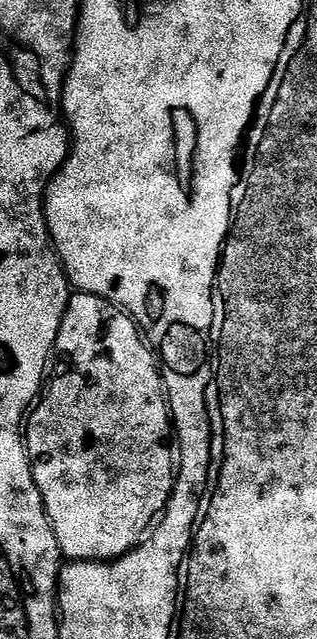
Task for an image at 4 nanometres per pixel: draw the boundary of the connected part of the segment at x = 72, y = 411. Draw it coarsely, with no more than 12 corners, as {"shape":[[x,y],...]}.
{"shape":[[75,292],[24,425],[70,561],[130,552],[176,457],[155,350]]}

